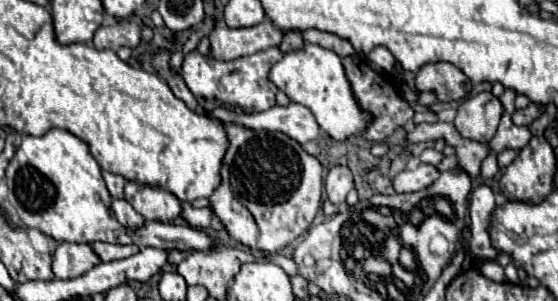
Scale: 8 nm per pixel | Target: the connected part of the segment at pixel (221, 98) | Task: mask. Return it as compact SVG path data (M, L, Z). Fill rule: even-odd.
M201 38L197 48L185 54L179 74L183 76L187 88L197 98L203 98L211 108L219 106L233 112L253 114L253 112L263 112L275 104L277 86L273 86L273 82L269 80L269 70L281 58L283 58L283 52L279 48L269 48L251 56L241 56L237 60L223 62L211 54L209 38Z

